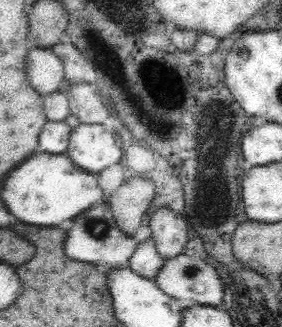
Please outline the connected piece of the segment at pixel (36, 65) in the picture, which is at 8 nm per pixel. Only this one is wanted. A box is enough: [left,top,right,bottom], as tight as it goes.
[27,48,64,94]

